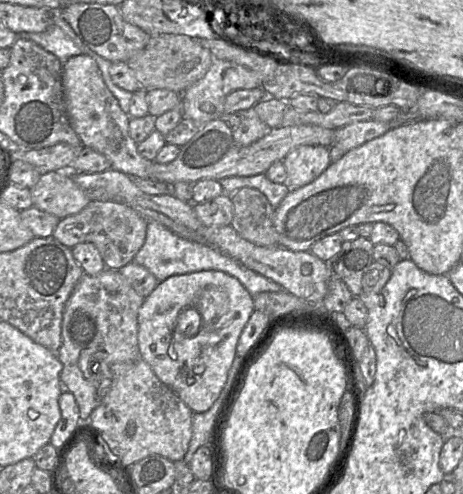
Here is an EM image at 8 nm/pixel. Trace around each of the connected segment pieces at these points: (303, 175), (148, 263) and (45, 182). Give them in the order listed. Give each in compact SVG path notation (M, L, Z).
M302 145L290 151L283 159L290 190L303 187L317 179L331 164L329 147Z
M148 221L145 243L132 262L147 268L159 282L174 275L199 271L220 271L236 278L252 296L262 292L283 290L278 283L246 268L213 246L184 239L155 221Z
M51 171L40 176L38 183L32 187L33 206L63 219L79 213L91 200L85 192L73 181L69 171Z

